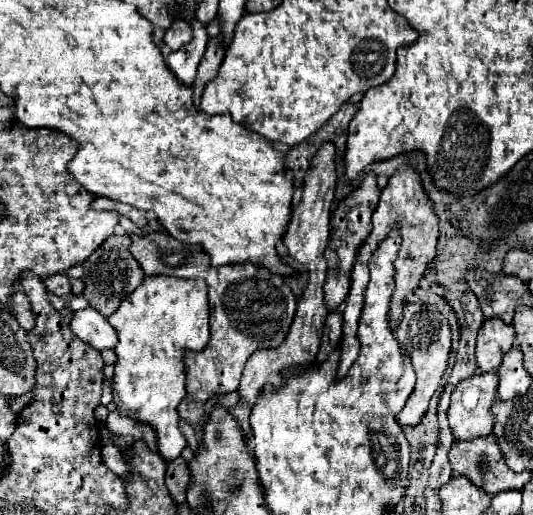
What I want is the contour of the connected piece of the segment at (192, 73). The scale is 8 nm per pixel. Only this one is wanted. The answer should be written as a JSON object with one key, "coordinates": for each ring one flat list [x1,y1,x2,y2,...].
{"coordinates":[[198,19,192,21,192,31,194,31,194,39,188,43,188,47,182,47,174,53,168,55,168,67,174,71,174,75,184,83,184,85,192,85,194,77,196,77,196,69,200,65,200,59,204,57,206,51,206,43,208,43,208,33,202,27,202,23]]}

